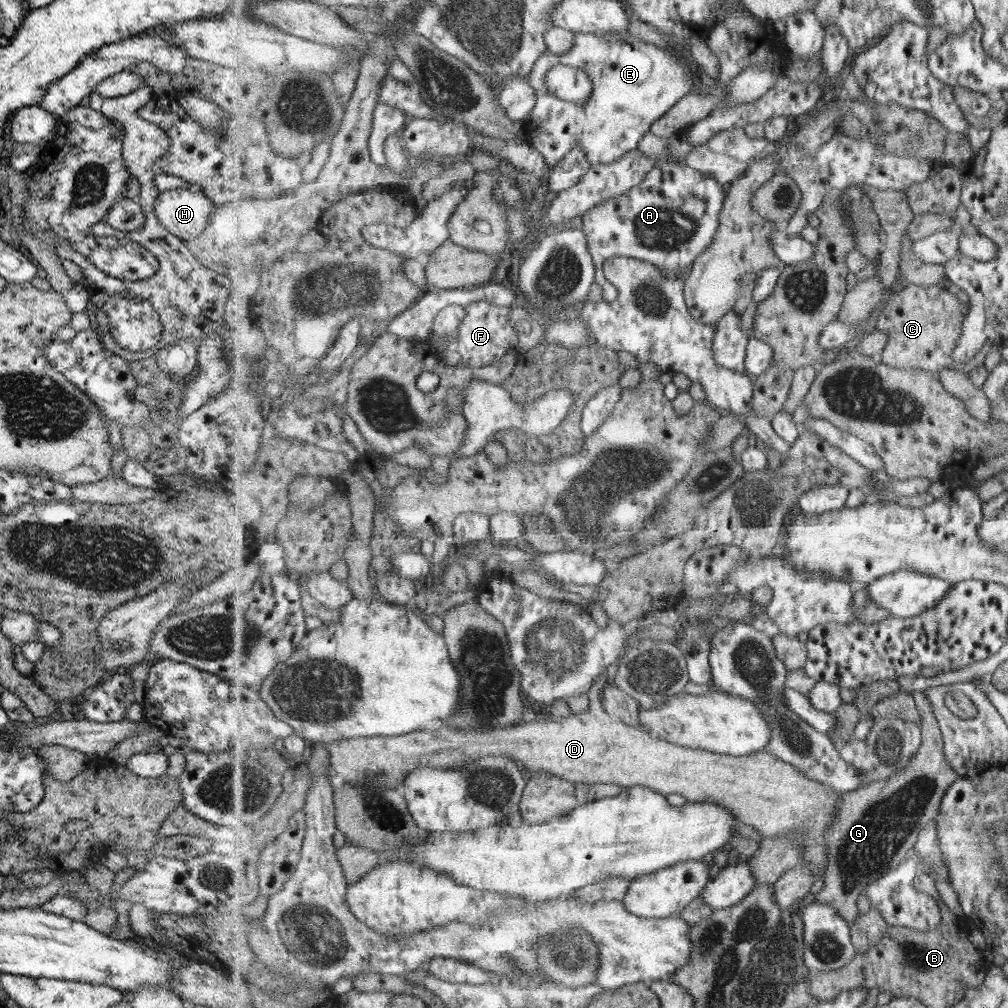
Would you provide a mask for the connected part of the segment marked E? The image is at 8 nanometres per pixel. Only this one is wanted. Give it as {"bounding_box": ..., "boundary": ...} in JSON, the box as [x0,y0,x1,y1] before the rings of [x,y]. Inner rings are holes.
{"bounding_box":[524,33,698,167],"boundary":[[[576,33],[572,48],[563,55],[555,55],[545,51],[537,60],[532,75],[527,79],[536,90],[537,102],[533,112],[524,119],[524,132],[537,150],[546,158],[551,167],[560,163],[578,144],[584,149],[593,165],[615,163],[623,159],[626,152],[635,151],[641,138],[650,131],[668,110],[675,107],[685,95],[698,89],[695,81],[693,66],[690,62],[679,59],[671,53],[640,39],[629,37],[628,42],[616,40],[615,35],[610,39],[601,37],[601,33]],[[566,65],[583,70],[593,82],[593,92],[586,103],[569,103],[568,100],[557,98],[547,88],[547,74],[555,66]]]}

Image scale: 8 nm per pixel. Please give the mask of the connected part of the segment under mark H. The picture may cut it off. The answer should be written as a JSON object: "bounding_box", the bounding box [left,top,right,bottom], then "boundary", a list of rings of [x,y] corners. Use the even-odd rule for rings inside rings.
{"bounding_box":[153,187,215,242],"boundary":[[[181,187],[158,191],[153,205],[154,215],[160,224],[163,225],[163,228],[184,242],[197,237],[203,231],[214,207],[215,205],[212,203],[212,200],[207,198],[201,190],[190,192],[188,189]]]}

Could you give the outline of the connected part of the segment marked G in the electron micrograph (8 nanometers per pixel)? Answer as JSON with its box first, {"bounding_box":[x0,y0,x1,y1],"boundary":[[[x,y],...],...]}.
{"bounding_box":[817,691,960,927],"boundary":[[[925,691],[912,695],[923,717],[921,748],[912,762],[897,774],[841,794],[836,817],[828,826],[826,884],[825,889],[817,894],[817,901],[833,906],[850,927],[860,916],[859,895],[909,856],[925,826],[938,816],[943,797],[960,779],[945,754],[946,742],[932,707],[933,701]]]}

